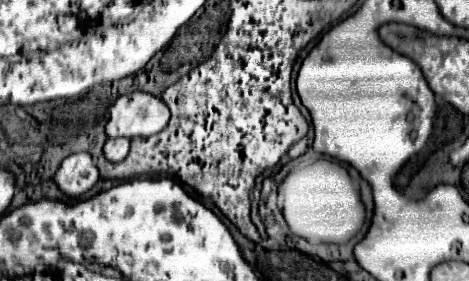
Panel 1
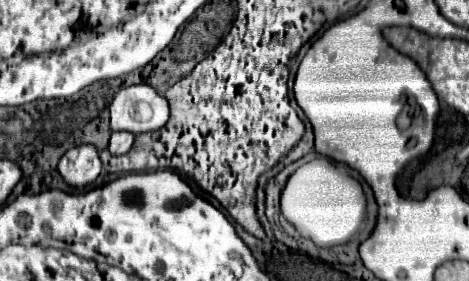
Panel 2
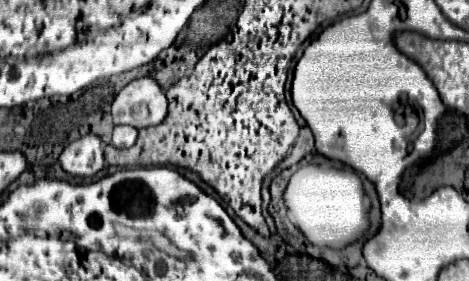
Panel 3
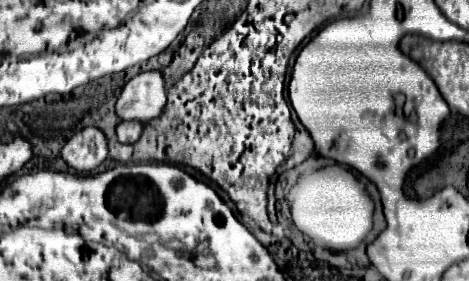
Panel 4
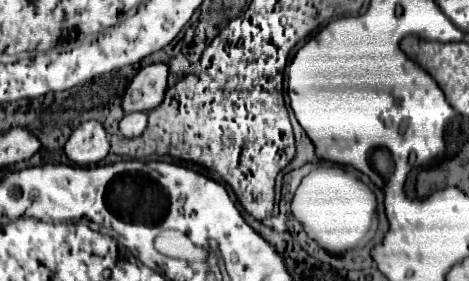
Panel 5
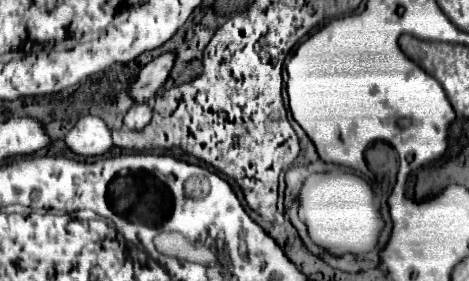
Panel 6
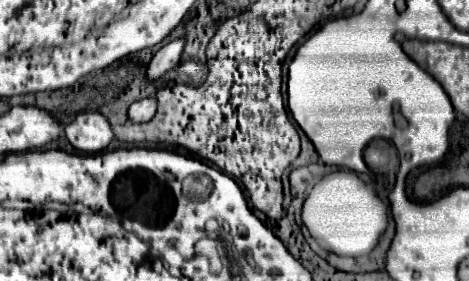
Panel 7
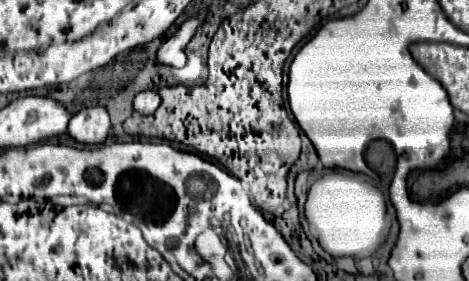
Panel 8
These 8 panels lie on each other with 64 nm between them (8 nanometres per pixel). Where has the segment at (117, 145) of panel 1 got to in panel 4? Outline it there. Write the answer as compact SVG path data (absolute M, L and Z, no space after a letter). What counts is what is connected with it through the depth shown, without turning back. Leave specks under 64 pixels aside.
M122 120L122 122L116 126L118 140L120 140L120 142L126 142L126 144L132 144L132 142L136 142L136 140L140 138L142 128L144 128L144 124L138 122L138 120Z

